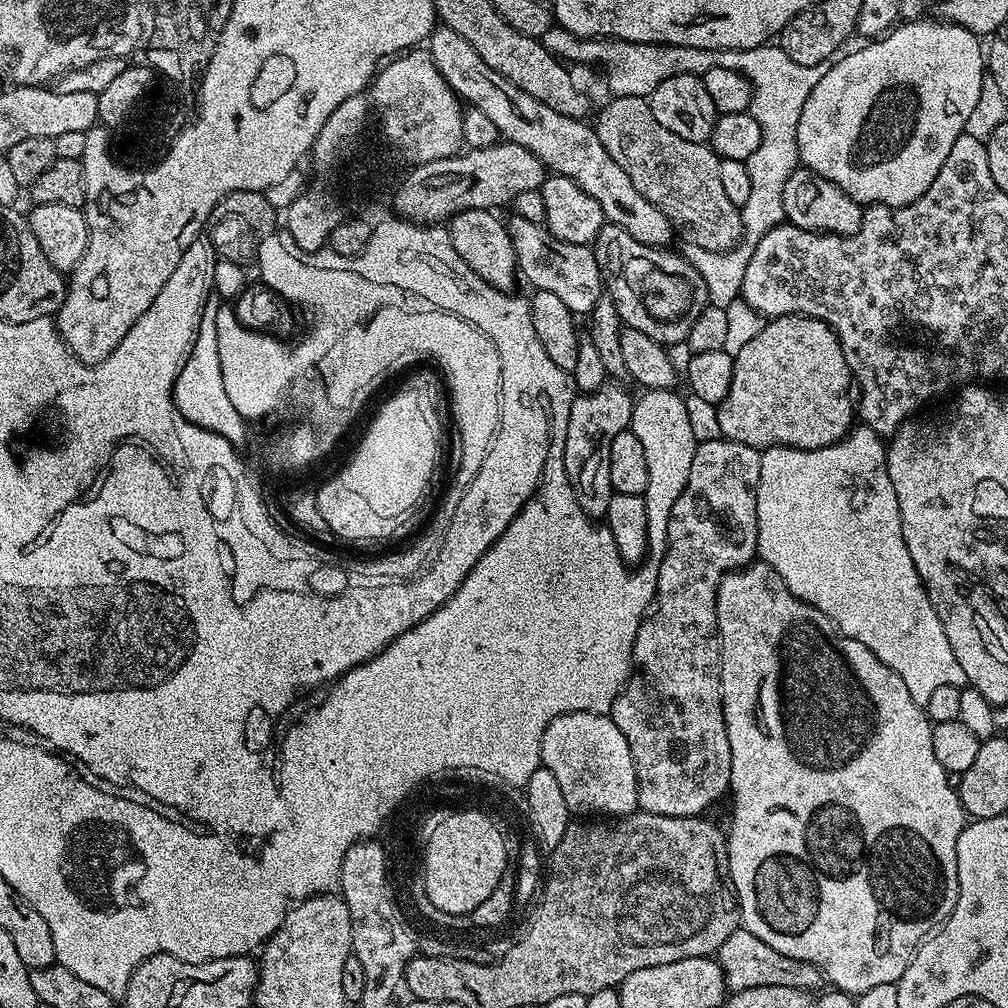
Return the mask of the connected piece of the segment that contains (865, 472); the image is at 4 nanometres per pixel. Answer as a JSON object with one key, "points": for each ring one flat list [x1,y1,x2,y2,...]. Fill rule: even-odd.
{"points":[[856,426,849,431,844,439,839,440,837,444,831,444,825,448,818,450,802,450,801,448,766,448,760,453,760,481,756,487,756,513,758,514,758,542,756,550,759,559,763,563,769,564,777,574,782,578,782,582,786,582,786,586,790,590,790,594,794,594,802,602,806,602,810,606,814,606,818,610,822,610,822,614,826,614,826,618,832,620,832,624,842,634,846,634,850,638,854,638,854,642,862,642,862,646,866,646,866,650,870,650,878,658,878,662,882,662,886,666,890,666,890,670,894,670,894,674,898,674,898,678,902,678,902,682,906,682,906,690,910,690,910,698,914,698,914,702,918,702,923,706,926,702,930,702,930,693,938,690,938,686,954,686,963,689,968,684,965,672,962,666,958,666,958,658,954,658,954,650,950,650,950,638,946,638,946,630,942,630,942,622,938,618,938,614,934,610,934,606,930,602,930,598,924,589,922,578,918,574,918,570,914,566,914,558,910,558,910,550,906,550,906,538,902,538,902,514,898,510,898,498,894,495,894,485,890,482,890,474,886,470,886,444,882,437,874,430,863,426]]}

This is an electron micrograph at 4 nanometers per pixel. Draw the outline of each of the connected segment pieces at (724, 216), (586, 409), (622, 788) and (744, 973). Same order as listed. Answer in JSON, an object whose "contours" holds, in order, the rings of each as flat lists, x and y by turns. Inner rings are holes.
{"contours":[[[612,96,609,101,600,117,594,120,596,137,602,142,606,154,630,174,634,190,658,206,688,244,715,252,729,251,738,244,744,233,741,209,726,198,718,171,721,159,711,147,707,143,678,138,678,134,666,130,666,126,654,118,652,105,645,97]],[[608,382,605,383,604,387,599,388,599,390,596,392,586,392,577,395,575,399,573,399,568,410,568,423,564,425,564,438,562,441,562,447,564,447,564,472,566,475,568,475,568,480,570,482,568,484,570,485,570,489,574,497,574,503,576,503,578,506,582,506,584,513,593,518,607,517,608,507,610,506,610,498,614,494,612,491,612,483,610,482,610,442,614,442,614,438,618,438,618,434,629,431,631,424,628,423,630,423,631,420,633,423,634,420,634,412,632,416,632,396,626,389,619,388,619,386,616,384,619,383]],[[571,712,554,718,554,722,546,726,546,734,542,734,540,763,546,770,550,770,550,774,554,774,562,790,562,798,566,798,569,813,581,812,584,815,581,817,588,818,593,812,593,817,596,818,615,818,637,811,638,786,634,758,630,754,630,746,622,730,618,730,611,715,599,712]],[[738,926,726,942,722,942,718,953,720,969,724,972,724,986,729,993,742,990,754,990,756,986,794,986,805,990,816,990,821,987,820,972,810,962,778,954,774,946,766,946,762,938,754,938,747,930]]]}

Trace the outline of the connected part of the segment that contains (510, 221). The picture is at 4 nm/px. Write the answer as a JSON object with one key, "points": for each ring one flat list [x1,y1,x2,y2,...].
{"points":[[515,214,509,216,506,223,519,275,523,279,525,276,535,291,550,290,550,294,556,295,573,314,591,314,606,292,595,251,586,244,571,244,554,238,554,234,550,234,543,224,526,222,526,218]]}

